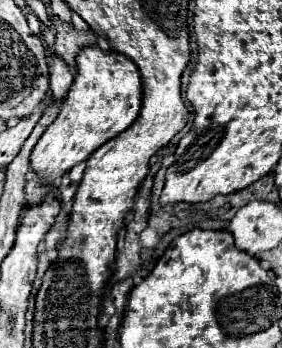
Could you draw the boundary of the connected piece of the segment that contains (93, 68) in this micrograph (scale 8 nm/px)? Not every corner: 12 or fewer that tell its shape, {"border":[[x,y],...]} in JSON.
{"border":[[98,46],[30,156],[62,180],[142,110],[130,58]]}

